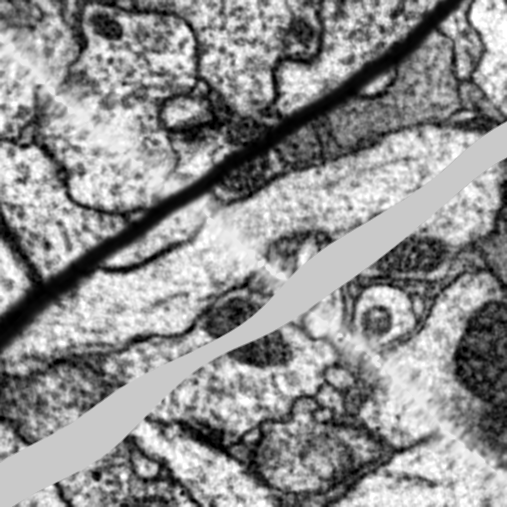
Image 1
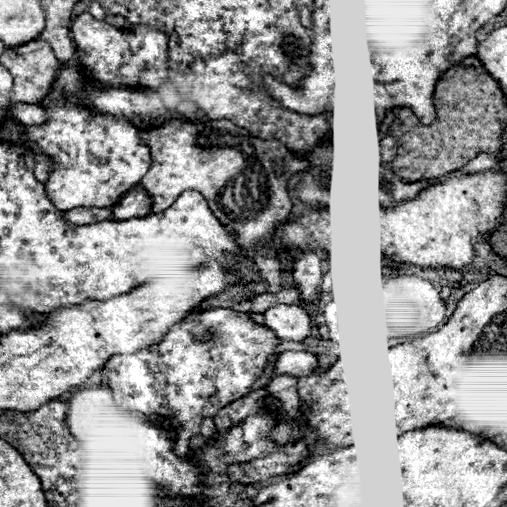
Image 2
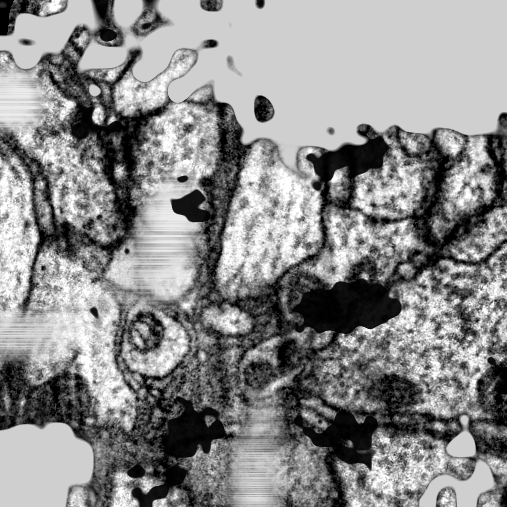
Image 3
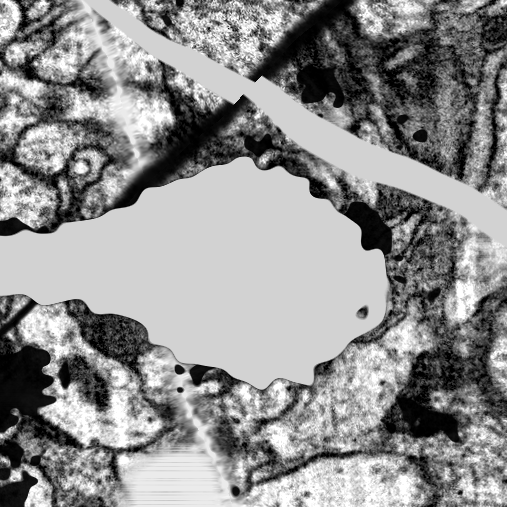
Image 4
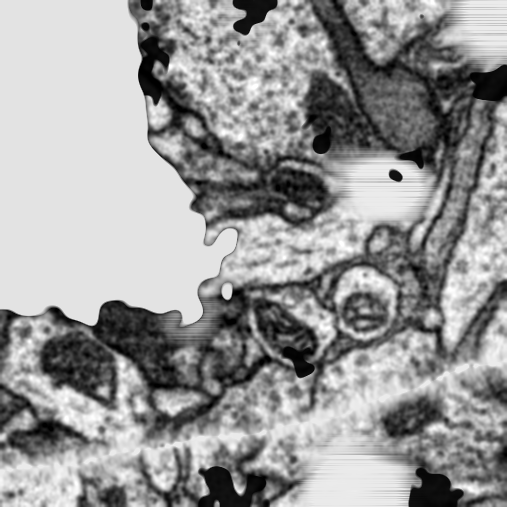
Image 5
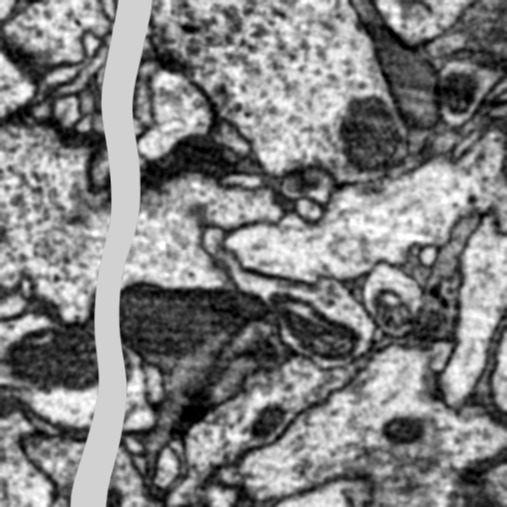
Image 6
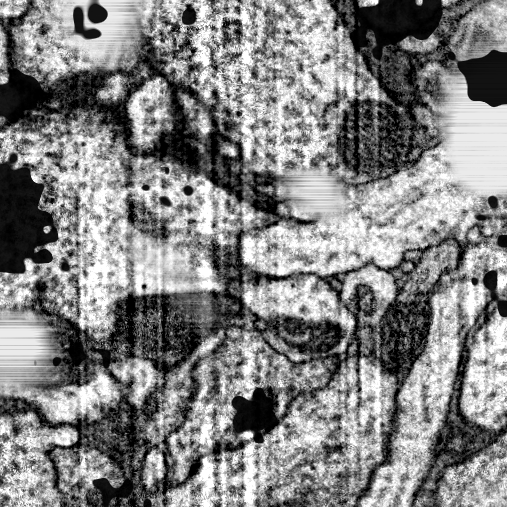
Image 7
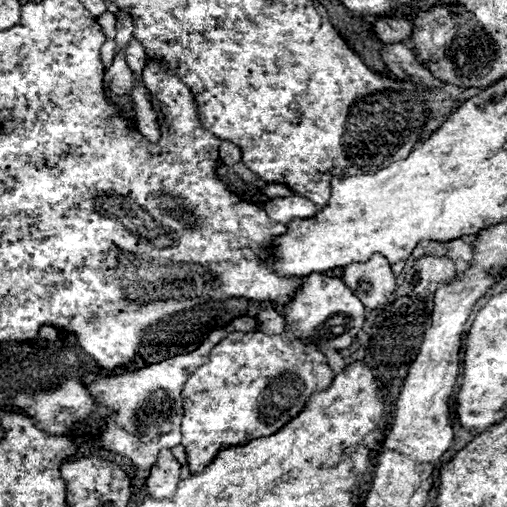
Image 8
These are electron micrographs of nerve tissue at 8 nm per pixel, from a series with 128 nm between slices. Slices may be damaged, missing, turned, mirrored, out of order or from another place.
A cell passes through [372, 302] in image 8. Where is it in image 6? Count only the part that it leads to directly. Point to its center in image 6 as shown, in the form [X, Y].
[385, 278]

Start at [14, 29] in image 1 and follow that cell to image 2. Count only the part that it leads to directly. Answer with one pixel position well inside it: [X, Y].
[35, 69]

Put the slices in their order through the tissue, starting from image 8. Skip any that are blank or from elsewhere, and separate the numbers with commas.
8, 7, 6, 5, 4, 3, 2, 1

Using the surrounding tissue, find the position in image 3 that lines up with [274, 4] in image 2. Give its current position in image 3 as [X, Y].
[464, 396]

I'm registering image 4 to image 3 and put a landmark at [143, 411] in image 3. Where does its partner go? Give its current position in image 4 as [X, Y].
[425, 285]

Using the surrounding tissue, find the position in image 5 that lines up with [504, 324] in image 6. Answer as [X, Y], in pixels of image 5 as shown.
[475, 320]

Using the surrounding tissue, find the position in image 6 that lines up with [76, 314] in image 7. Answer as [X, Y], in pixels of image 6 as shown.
[64, 313]

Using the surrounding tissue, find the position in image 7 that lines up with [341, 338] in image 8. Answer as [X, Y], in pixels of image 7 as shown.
[336, 343]

